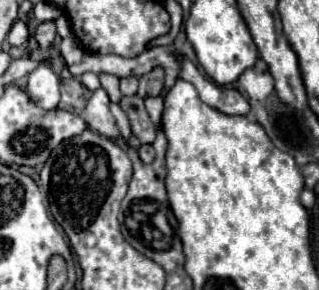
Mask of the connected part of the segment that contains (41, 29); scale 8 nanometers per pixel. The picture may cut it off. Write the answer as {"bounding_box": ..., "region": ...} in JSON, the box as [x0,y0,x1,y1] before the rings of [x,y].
{"bounding_box":[35,21,57,49],"region":[[[53,21],[41,23],[41,25],[37,27],[35,39],[37,39],[37,43],[39,43],[39,47],[41,47],[41,49],[47,49],[47,47],[53,43],[53,39],[55,39],[55,37],[57,37],[57,27],[55,27],[55,23],[53,23]]]}

